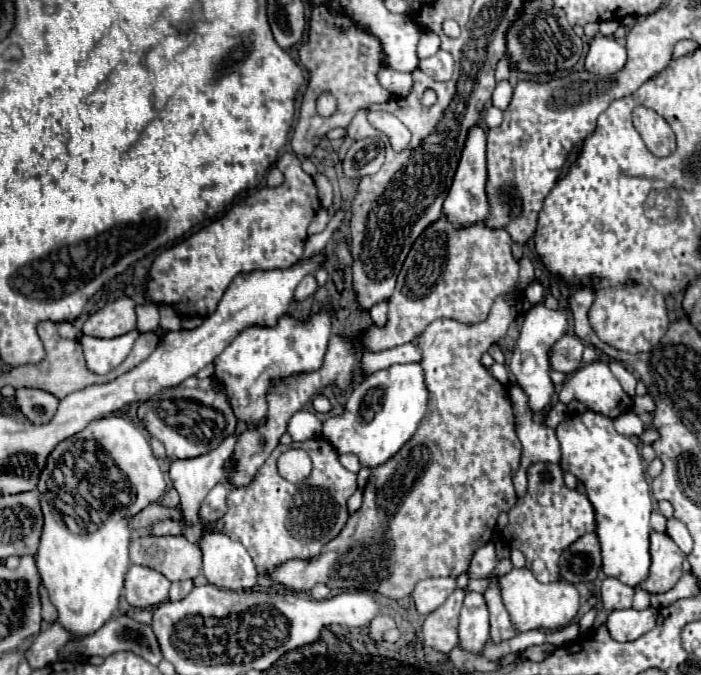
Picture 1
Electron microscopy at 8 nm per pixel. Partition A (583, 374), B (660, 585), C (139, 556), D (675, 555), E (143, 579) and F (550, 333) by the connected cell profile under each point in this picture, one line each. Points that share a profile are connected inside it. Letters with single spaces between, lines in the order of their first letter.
A
B D
C
E
F

